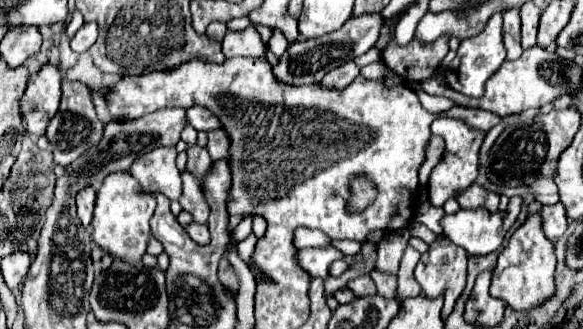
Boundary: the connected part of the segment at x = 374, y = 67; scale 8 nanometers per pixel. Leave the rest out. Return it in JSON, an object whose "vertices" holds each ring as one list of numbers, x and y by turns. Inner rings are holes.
{"vertices":[[377,62,377,64,369,64,369,66,365,66,365,68,361,68,361,74,365,76,365,78,371,78,371,80,375,80,375,78,385,78,385,66,383,66,383,62]]}

